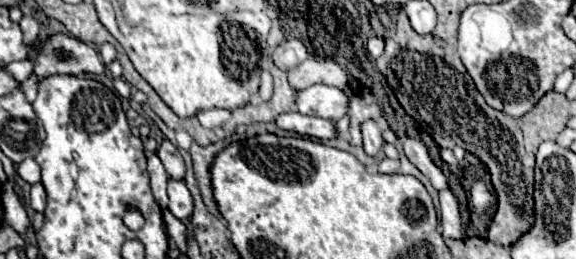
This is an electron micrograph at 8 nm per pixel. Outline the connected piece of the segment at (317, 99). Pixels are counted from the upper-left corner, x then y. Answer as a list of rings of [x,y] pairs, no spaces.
[[[313,85],[297,93],[297,111],[303,115],[315,115],[331,121],[339,121],[349,107],[349,95],[337,87]]]

